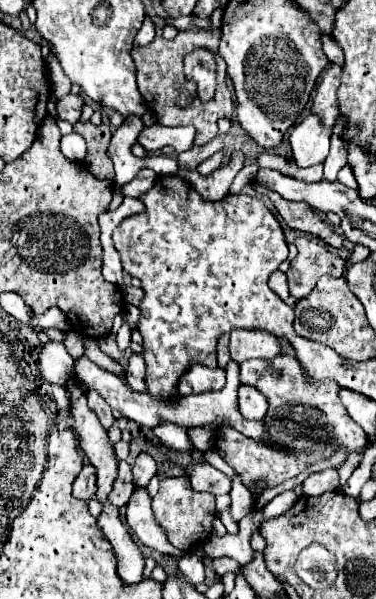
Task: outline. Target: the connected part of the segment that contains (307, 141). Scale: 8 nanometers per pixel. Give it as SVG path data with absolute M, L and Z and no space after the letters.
M308 115L306 119L302 119L290 135L294 161L300 167L322 163L330 149L330 135L332 129L324 127L316 115Z

